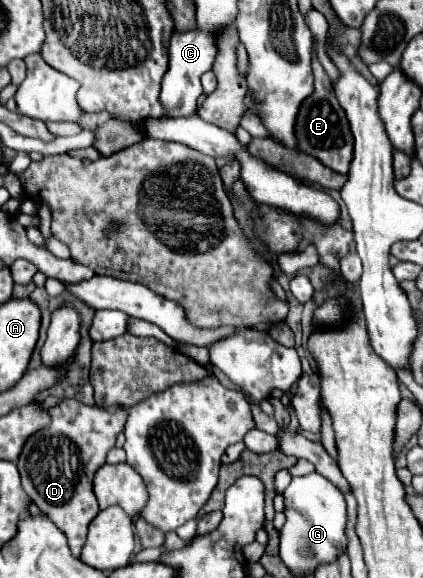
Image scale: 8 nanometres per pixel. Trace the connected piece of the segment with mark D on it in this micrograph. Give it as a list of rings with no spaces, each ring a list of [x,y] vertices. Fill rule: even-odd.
[[[64,399],[60,405],[50,409],[50,427],[34,433],[26,441],[16,463],[26,495],[66,533],[76,557],[80,557],[90,521],[100,511],[92,491],[94,473],[106,463],[106,455],[114,447],[118,433],[124,431],[128,419],[126,411],[126,407],[104,409],[98,405],[84,405],[76,399]]]

